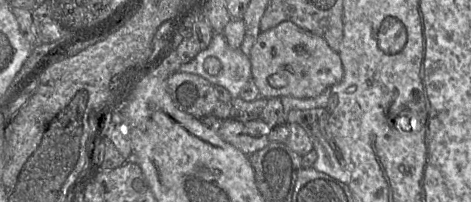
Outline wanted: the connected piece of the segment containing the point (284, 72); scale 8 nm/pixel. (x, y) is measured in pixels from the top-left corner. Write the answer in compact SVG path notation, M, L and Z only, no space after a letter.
M290 21L260 32L250 51L251 75L259 97L291 96L313 98L343 78L343 66L338 52L324 38L306 31Z

